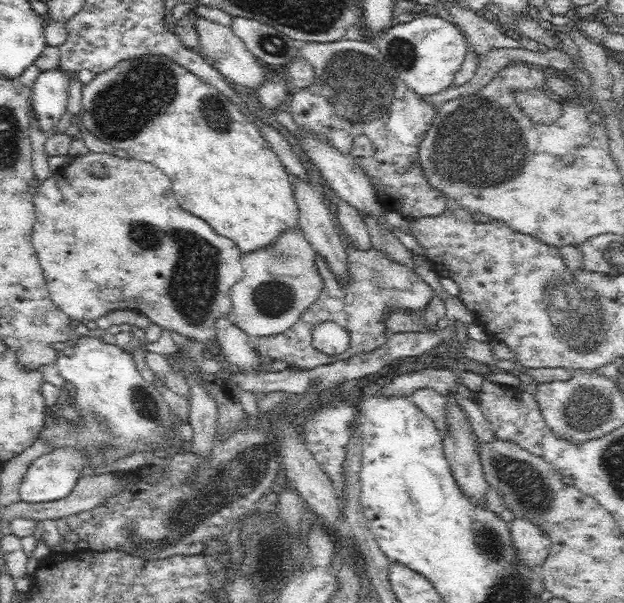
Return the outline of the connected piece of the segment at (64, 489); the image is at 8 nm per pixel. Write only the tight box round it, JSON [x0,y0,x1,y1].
[19,447,86,502]

